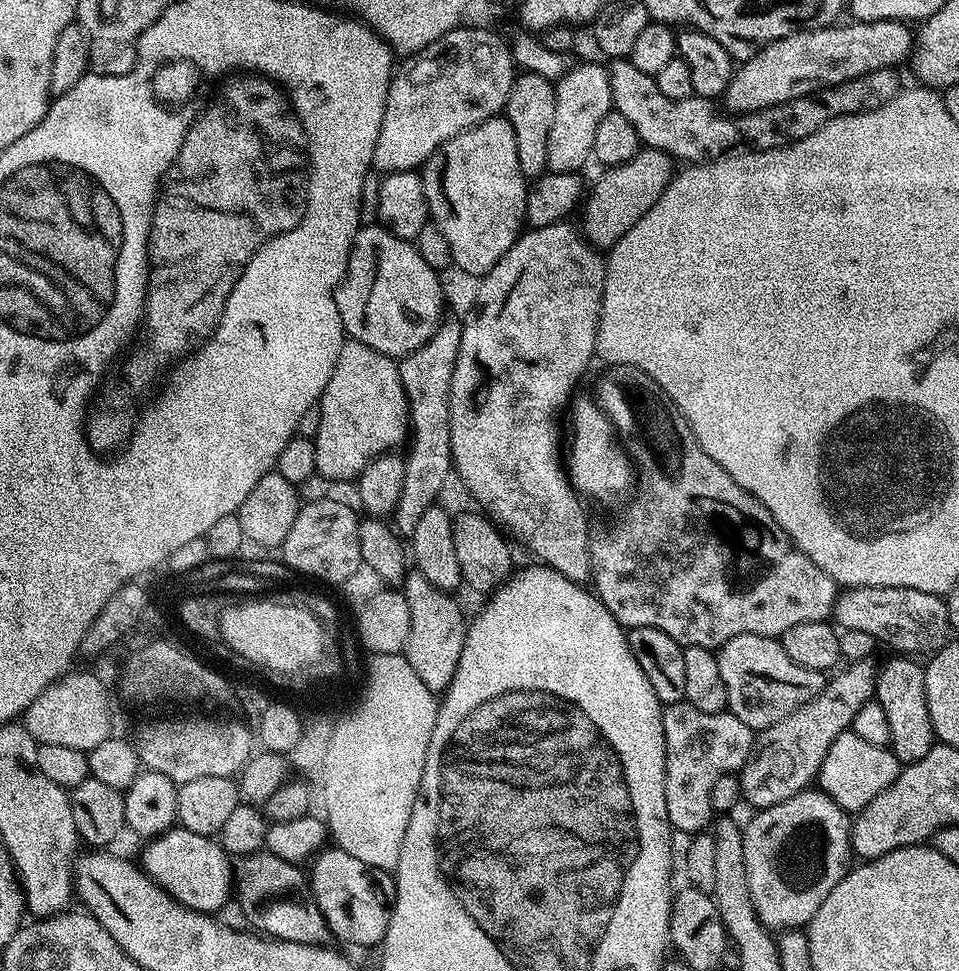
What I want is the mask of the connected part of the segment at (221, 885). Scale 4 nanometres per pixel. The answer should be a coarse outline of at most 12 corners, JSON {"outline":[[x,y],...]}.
{"outline":[[173,826],[144,872],[177,903],[216,914],[234,864],[213,837]]}

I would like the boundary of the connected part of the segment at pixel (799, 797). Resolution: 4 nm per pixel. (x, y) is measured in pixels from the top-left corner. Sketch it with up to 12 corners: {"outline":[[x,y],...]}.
{"outline":[[805,790],[742,828],[765,928],[803,929],[849,869],[849,813]]}

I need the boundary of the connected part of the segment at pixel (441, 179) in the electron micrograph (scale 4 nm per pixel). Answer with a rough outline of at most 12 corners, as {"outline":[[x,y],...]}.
{"outline":[[493,116],[423,165],[453,265],[483,277],[526,224],[530,184]]}

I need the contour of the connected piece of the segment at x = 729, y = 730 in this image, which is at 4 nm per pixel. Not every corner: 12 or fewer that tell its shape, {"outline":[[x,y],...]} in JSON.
{"outline":[[663,709],[666,814],[713,823],[710,790],[751,760],[754,729],[727,710]]}

